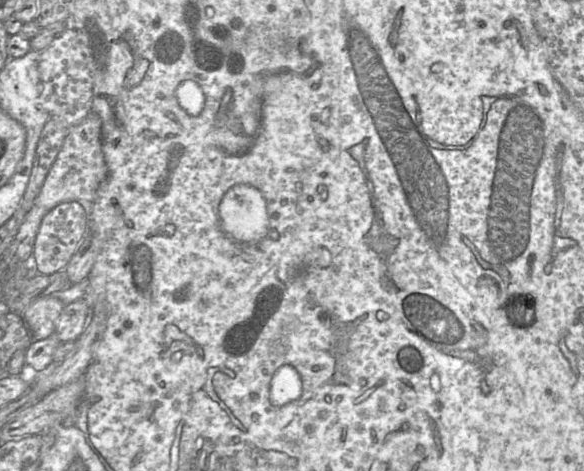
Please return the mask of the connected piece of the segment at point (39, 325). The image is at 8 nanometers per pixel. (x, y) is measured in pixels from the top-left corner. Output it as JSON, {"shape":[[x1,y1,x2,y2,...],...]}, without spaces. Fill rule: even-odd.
{"shape":[[52,295,30,303,23,313,23,318,33,341,46,339,55,334,57,321,64,306,60,299]]}

